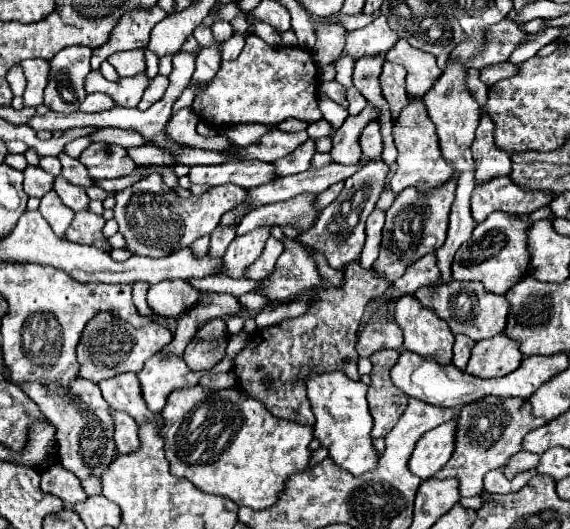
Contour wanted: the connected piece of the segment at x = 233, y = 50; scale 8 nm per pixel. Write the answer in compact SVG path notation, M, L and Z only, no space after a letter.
M235 34L235 40L227 40L225 44L221 44L221 54L223 60L235 60L245 44L245 36L243 34Z

